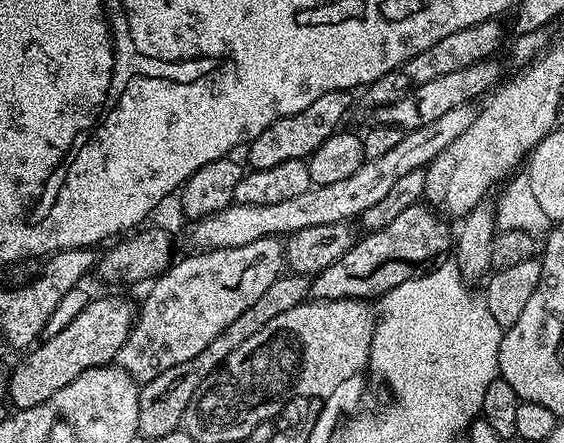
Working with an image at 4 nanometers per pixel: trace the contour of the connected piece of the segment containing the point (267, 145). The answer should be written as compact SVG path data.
M346 89L329 91L329 95L321 95L321 99L309 103L305 111L297 115L285 115L269 123L269 127L265 127L265 131L261 131L261 135L257 135L257 139L253 139L246 146L245 152L251 160L250 168L277 167L277 163L289 163L289 159L302 161L311 157L313 151L317 151L321 143L325 143L325 139L340 132L342 125L339 124L346 119L347 112L351 109L351 97L352 94Z

